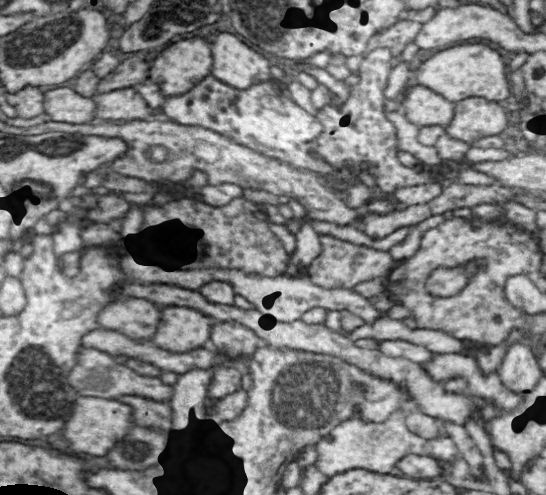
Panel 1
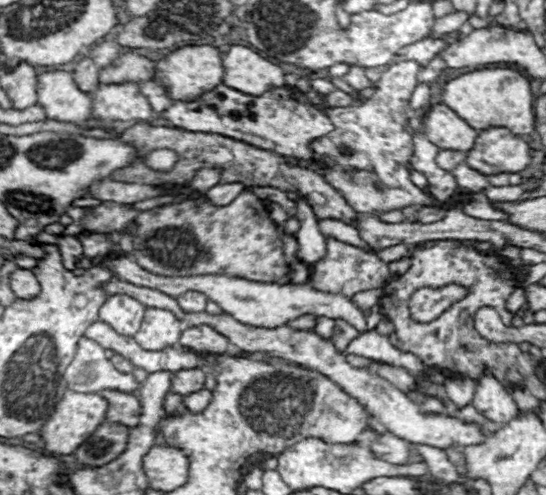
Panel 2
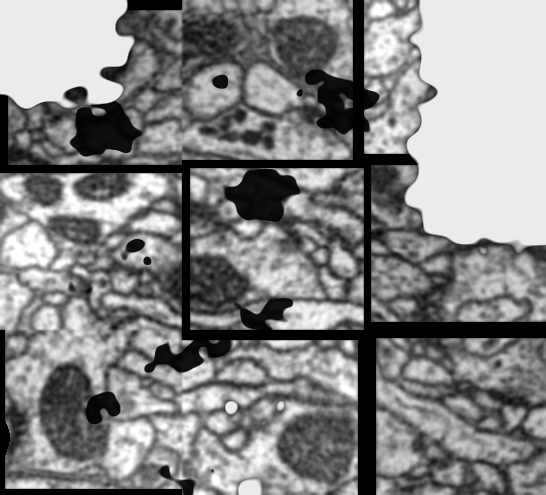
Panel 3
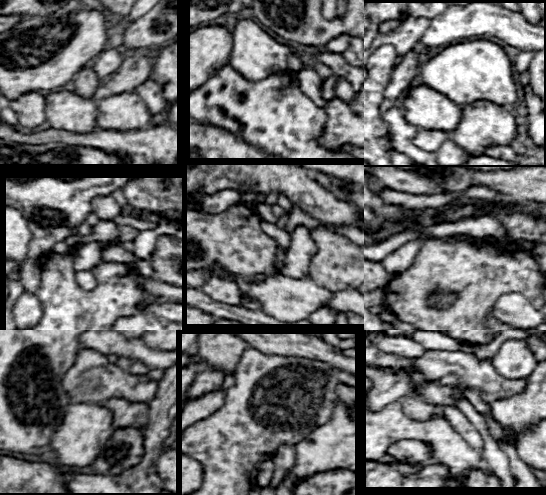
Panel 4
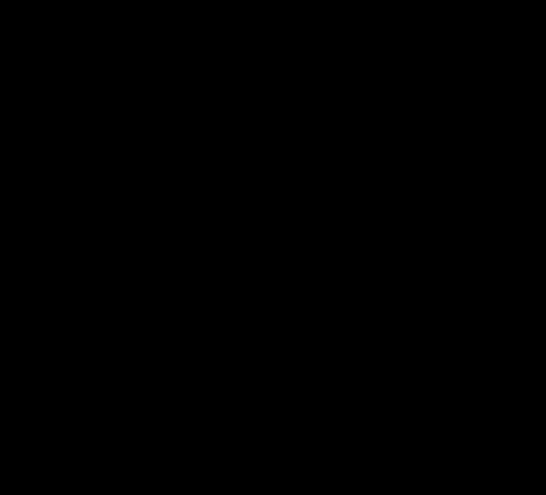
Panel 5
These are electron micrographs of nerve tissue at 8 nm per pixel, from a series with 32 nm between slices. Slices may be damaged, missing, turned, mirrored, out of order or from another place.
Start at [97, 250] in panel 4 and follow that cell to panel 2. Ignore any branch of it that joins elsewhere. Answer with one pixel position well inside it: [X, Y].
[74, 247]

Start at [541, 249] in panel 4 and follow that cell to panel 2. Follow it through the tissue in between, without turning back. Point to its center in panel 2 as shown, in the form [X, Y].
[537, 272]

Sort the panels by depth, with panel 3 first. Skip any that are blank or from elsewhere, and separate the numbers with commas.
3, 2, 1, 4

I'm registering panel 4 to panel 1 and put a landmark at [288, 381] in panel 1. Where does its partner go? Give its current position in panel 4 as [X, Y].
[272, 383]

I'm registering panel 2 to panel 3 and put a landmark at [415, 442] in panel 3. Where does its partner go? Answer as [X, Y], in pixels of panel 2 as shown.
[352, 414]

